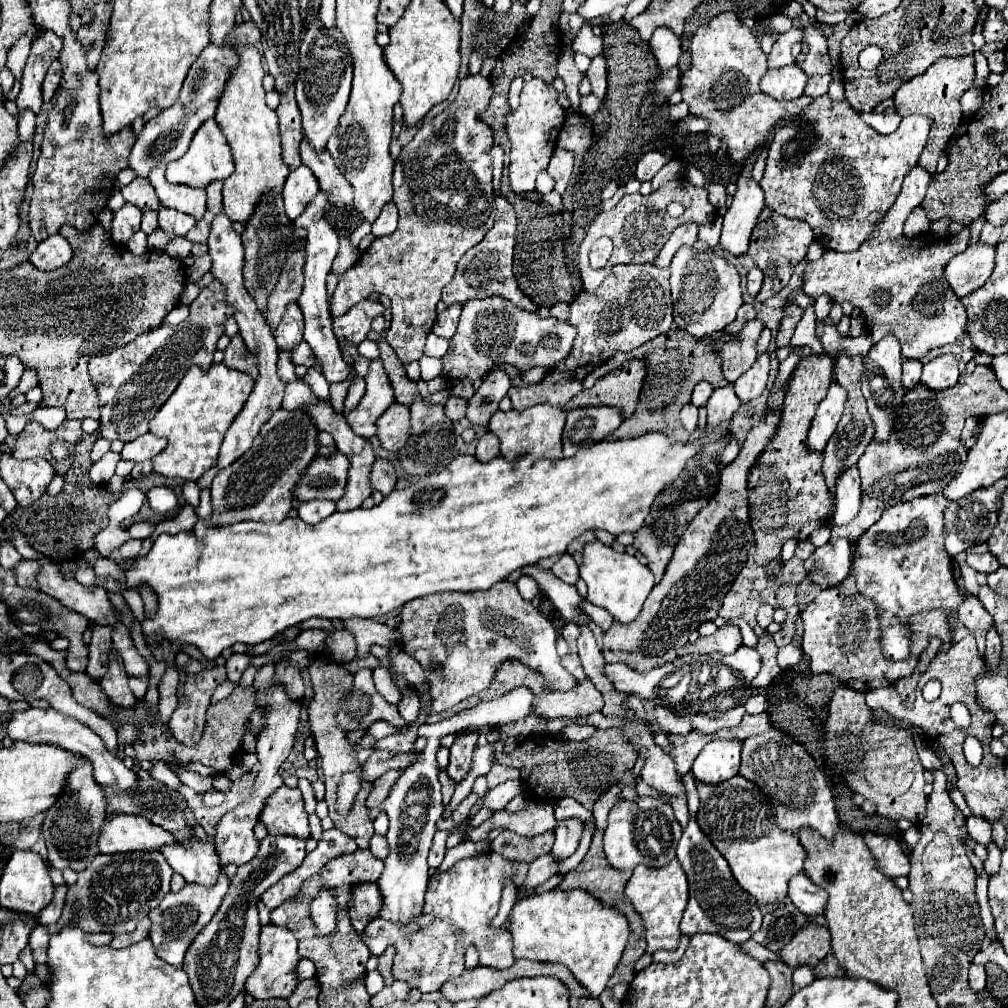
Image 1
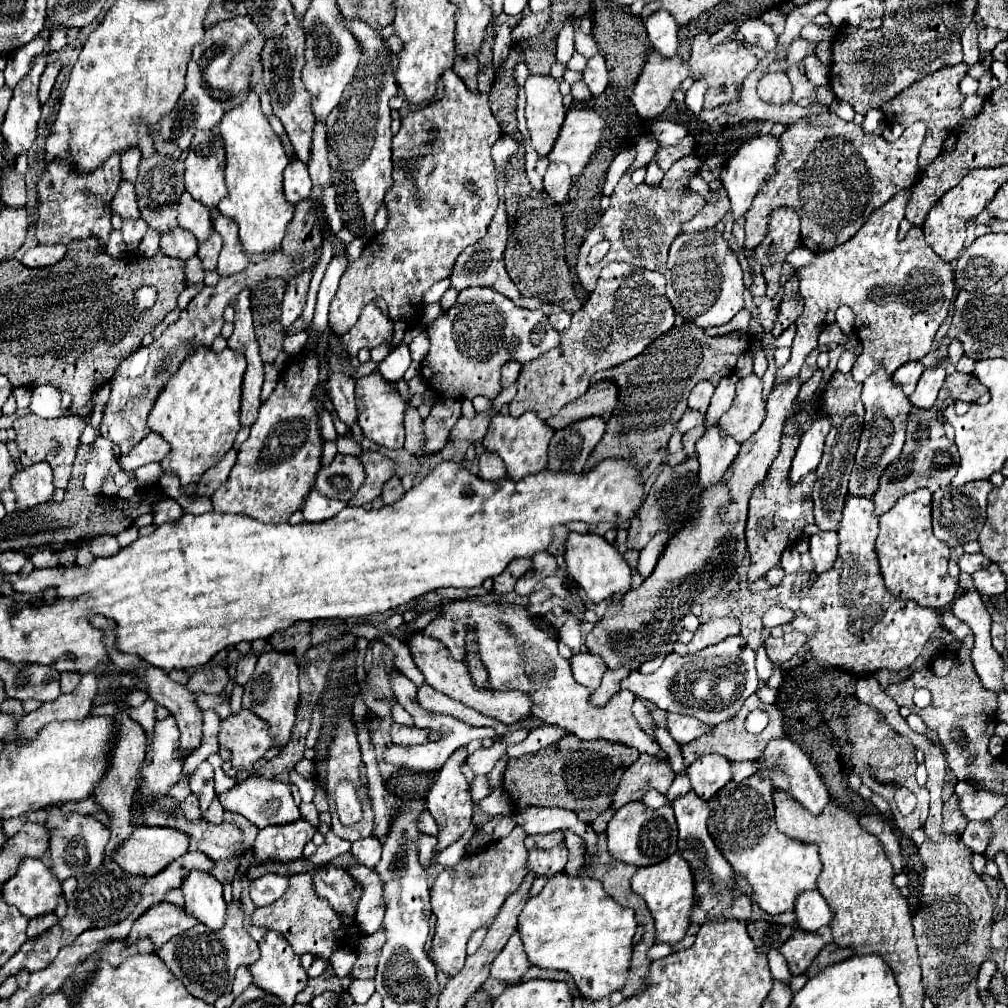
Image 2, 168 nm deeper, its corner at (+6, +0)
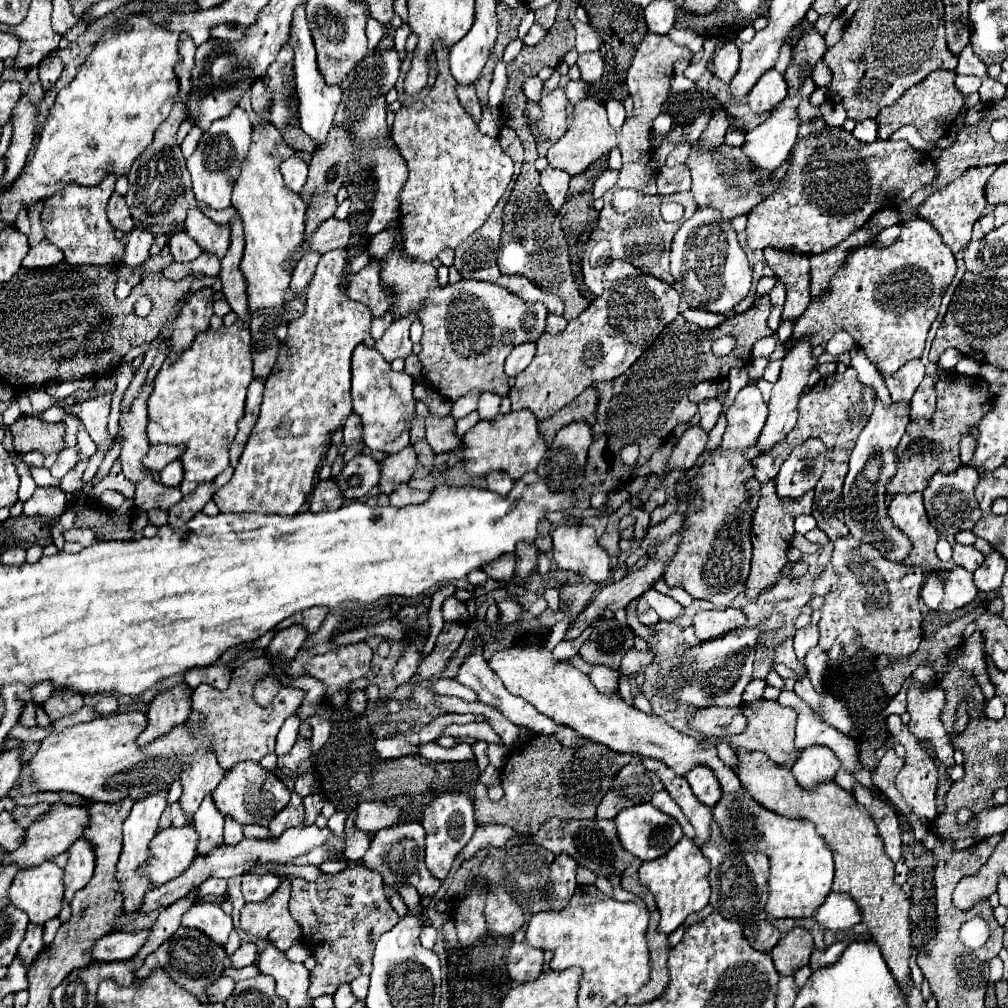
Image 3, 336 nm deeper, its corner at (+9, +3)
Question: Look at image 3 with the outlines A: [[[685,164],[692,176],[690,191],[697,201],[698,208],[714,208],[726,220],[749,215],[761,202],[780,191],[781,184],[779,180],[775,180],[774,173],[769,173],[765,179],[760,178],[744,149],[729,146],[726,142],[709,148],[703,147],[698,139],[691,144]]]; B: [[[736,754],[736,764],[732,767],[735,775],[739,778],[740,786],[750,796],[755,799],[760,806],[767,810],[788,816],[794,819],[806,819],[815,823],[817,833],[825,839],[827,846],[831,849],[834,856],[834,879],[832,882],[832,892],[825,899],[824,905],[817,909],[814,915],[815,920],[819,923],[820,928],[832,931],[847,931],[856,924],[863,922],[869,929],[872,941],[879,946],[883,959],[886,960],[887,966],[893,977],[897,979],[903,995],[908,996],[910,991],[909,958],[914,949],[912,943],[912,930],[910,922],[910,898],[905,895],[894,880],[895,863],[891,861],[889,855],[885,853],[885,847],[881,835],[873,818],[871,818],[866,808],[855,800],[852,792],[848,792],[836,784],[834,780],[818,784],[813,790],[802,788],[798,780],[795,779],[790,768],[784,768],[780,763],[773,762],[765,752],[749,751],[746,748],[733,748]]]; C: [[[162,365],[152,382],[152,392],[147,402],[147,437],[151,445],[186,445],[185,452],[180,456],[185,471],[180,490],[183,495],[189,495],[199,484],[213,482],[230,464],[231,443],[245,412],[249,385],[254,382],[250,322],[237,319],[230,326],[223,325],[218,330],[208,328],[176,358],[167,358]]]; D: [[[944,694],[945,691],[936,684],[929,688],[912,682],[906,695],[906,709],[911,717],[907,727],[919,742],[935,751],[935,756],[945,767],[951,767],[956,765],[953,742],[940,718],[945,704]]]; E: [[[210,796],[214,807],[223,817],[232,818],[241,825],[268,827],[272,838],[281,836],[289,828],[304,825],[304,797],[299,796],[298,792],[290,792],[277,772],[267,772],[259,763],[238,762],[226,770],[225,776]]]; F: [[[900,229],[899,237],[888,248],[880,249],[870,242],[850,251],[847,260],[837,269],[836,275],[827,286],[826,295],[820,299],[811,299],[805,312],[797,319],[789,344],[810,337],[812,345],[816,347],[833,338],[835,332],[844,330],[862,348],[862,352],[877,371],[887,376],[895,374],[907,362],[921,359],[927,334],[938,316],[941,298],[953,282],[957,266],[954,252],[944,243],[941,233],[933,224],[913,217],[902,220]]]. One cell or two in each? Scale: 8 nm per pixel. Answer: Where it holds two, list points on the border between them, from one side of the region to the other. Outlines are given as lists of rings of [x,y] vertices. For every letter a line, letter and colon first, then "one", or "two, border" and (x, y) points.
A: one
B: two, border (832, 891), (845, 892), (859, 908), (862, 921)
C: one
D: one
E: two, border (291, 792), (288, 802), (272, 818), (268, 826)
F: one

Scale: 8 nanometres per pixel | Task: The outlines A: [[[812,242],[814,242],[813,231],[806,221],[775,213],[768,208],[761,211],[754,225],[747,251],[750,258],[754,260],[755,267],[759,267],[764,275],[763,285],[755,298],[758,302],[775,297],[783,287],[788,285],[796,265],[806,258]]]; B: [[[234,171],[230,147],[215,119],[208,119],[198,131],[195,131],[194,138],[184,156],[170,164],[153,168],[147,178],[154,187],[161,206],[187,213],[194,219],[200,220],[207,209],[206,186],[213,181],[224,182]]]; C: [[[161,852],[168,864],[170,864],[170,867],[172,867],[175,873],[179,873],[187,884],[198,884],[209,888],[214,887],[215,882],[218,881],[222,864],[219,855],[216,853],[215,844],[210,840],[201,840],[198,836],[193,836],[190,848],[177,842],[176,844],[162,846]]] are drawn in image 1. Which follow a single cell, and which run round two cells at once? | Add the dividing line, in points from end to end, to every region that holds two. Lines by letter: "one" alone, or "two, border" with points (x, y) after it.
A: one
B: two, border (166, 165), (164, 175), (170, 182), (204, 189)
C: one

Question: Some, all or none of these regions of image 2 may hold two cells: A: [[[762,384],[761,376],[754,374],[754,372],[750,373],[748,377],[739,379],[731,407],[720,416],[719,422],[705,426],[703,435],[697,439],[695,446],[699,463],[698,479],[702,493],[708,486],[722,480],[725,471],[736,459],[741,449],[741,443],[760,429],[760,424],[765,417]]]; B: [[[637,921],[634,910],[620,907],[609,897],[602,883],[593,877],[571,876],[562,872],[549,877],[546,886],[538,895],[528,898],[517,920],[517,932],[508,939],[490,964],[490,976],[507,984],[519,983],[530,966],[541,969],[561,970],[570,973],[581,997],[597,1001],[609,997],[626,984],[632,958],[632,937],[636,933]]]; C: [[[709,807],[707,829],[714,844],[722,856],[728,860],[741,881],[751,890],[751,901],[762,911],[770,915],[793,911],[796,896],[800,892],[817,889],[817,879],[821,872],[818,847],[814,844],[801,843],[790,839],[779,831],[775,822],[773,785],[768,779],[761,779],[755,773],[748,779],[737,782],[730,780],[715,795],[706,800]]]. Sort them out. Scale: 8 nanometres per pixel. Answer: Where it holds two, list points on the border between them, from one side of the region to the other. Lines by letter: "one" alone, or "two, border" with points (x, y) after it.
A: two, border (719, 422), (719, 428), (724, 433), (731, 434), (740, 444)
B: two, border (517, 932), (522, 942), (523, 951), (531, 965)
C: one

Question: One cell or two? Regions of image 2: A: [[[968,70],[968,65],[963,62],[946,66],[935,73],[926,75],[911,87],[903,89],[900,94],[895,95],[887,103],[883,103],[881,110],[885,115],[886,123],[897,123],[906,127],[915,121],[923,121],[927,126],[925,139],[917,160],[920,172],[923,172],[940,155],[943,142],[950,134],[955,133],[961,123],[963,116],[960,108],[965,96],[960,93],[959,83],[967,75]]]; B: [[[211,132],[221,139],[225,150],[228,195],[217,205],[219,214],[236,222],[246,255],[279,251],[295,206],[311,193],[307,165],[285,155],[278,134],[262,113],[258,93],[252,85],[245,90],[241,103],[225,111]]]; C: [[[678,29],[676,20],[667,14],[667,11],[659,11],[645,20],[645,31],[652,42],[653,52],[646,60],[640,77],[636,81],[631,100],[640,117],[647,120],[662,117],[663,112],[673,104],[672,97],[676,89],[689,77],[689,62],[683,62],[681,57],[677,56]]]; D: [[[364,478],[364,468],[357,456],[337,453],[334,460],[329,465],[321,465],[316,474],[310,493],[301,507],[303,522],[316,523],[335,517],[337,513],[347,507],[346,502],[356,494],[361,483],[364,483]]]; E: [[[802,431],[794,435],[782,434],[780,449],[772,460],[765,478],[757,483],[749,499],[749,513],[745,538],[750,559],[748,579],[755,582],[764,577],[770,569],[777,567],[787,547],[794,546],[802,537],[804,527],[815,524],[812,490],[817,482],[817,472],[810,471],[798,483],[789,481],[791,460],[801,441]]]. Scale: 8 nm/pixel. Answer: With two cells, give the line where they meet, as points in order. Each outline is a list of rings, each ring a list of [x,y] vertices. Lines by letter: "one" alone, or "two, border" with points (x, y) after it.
A: one
B: two, border (291, 158), (282, 172), (282, 191), (284, 198), (294, 206)
C: two, border (653, 50), (665, 58), (676, 56)
D: two, border (311, 490), (318, 490), (329, 498), (337, 498), (345, 502)
E: one

